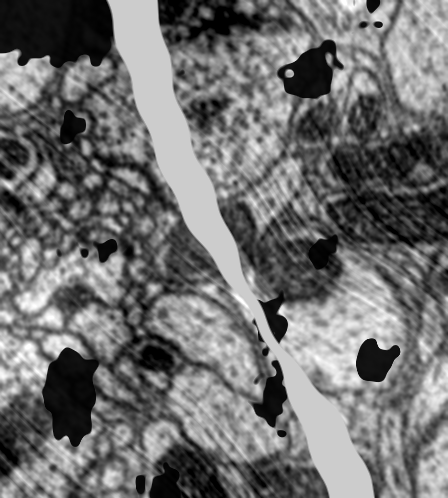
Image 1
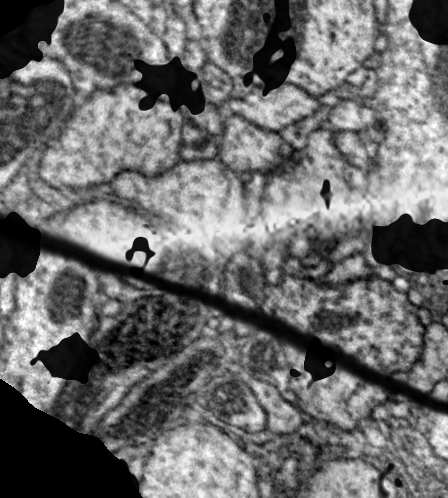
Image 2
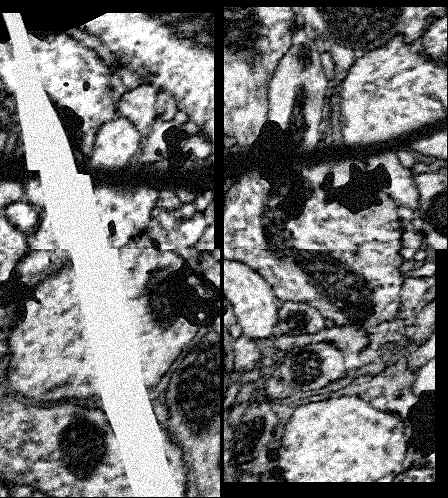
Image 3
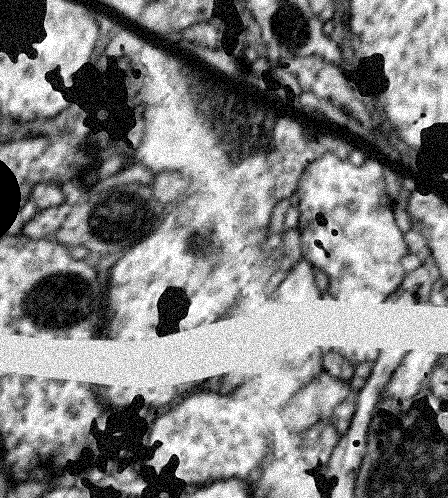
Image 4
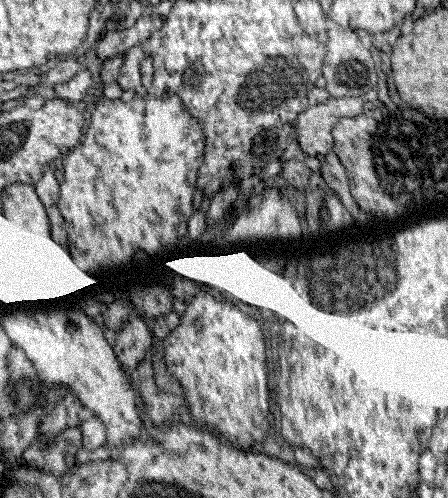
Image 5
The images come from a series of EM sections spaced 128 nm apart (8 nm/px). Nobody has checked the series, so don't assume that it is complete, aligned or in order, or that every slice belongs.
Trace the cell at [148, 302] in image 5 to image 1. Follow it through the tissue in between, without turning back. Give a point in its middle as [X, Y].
[104, 329]

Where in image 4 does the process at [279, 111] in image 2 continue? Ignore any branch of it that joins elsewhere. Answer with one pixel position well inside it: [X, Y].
[412, 375]

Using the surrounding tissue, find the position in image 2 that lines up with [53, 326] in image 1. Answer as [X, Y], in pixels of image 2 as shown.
[300, 123]

